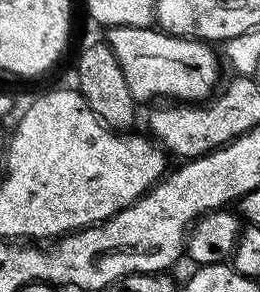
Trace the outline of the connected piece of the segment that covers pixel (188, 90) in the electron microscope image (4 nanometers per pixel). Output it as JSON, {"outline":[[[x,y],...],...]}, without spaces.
{"outline":[[[112,26],[105,31],[106,38],[104,38],[105,45],[112,48],[112,52],[116,56],[116,60],[120,64],[120,72],[124,72],[124,80],[128,80],[128,88],[132,91],[135,103],[142,104],[142,102],[150,102],[153,98],[170,98],[166,100],[173,100],[178,104],[201,104],[215,93],[216,87],[214,85],[218,82],[218,58],[220,62],[220,54],[218,54],[213,45],[209,42],[201,41],[197,38],[177,38],[171,34],[165,34],[164,31],[150,26]]]}

